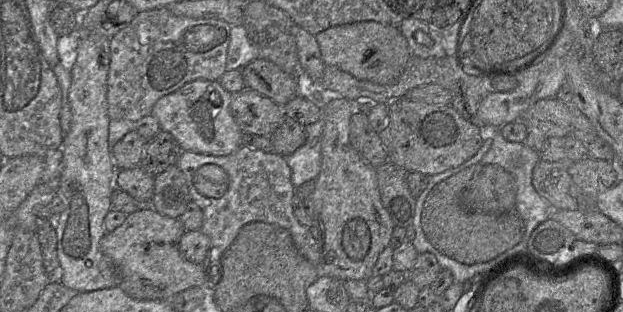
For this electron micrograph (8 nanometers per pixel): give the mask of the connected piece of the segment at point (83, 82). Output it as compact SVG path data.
M91 33L79 40L78 52L71 73L71 85L68 101L71 110L71 122L68 133L63 137L61 145L62 161L59 166L59 186L57 196L64 205L55 223L56 250L61 268L60 283L79 293L118 286L119 275L111 261L100 251L99 243L106 234L103 221L111 210L110 196L115 188L115 175L118 171L113 163L108 146L107 113L107 77L110 63L110 39L97 33Z

